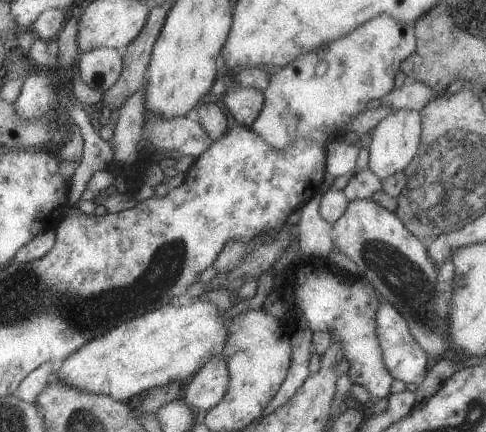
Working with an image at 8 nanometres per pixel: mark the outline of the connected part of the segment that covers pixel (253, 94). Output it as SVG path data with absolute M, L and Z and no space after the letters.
M236 83L231 86L231 90L224 92L221 98L227 112L245 128L250 128L257 118L263 106L263 99L262 91Z

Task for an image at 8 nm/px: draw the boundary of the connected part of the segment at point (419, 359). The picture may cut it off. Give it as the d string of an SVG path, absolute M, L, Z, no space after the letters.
M379 303L375 310L375 334L377 334L377 342L381 346L381 354L383 354L383 366L385 370L393 376L395 380L401 380L404 384L418 385L423 378L430 365L429 358L425 352L421 350L421 346L413 340L407 328L405 318L401 316L399 309L393 308L389 303Z

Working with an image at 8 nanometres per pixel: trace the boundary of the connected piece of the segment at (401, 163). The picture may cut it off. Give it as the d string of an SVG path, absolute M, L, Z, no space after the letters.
M393 109L381 119L369 133L370 140L366 142L368 147L368 168L379 178L385 180L391 174L402 171L411 162L420 146L420 114L414 110Z

